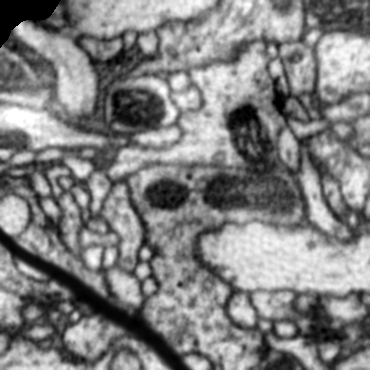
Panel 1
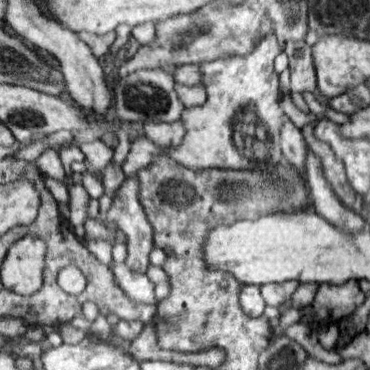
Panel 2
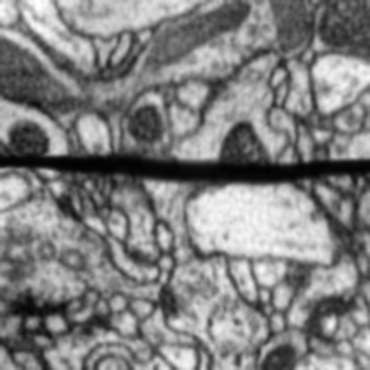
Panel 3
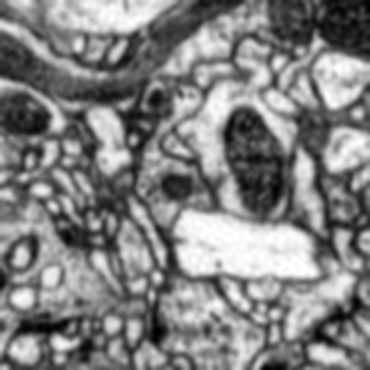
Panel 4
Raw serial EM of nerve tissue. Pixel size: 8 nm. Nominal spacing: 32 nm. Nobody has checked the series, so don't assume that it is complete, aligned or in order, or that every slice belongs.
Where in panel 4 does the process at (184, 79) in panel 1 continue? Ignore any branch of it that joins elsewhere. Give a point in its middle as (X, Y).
(204, 74)

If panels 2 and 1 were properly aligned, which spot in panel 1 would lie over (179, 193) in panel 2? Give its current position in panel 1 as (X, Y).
(169, 194)

